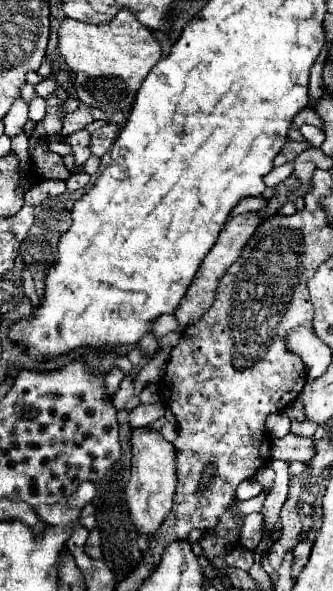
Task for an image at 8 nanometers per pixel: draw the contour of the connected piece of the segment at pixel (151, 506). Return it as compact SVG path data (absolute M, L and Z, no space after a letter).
M134 428L132 430L132 476L126 488L126 500L130 508L132 524L150 536L166 520L172 510L176 494L176 448L154 428Z

